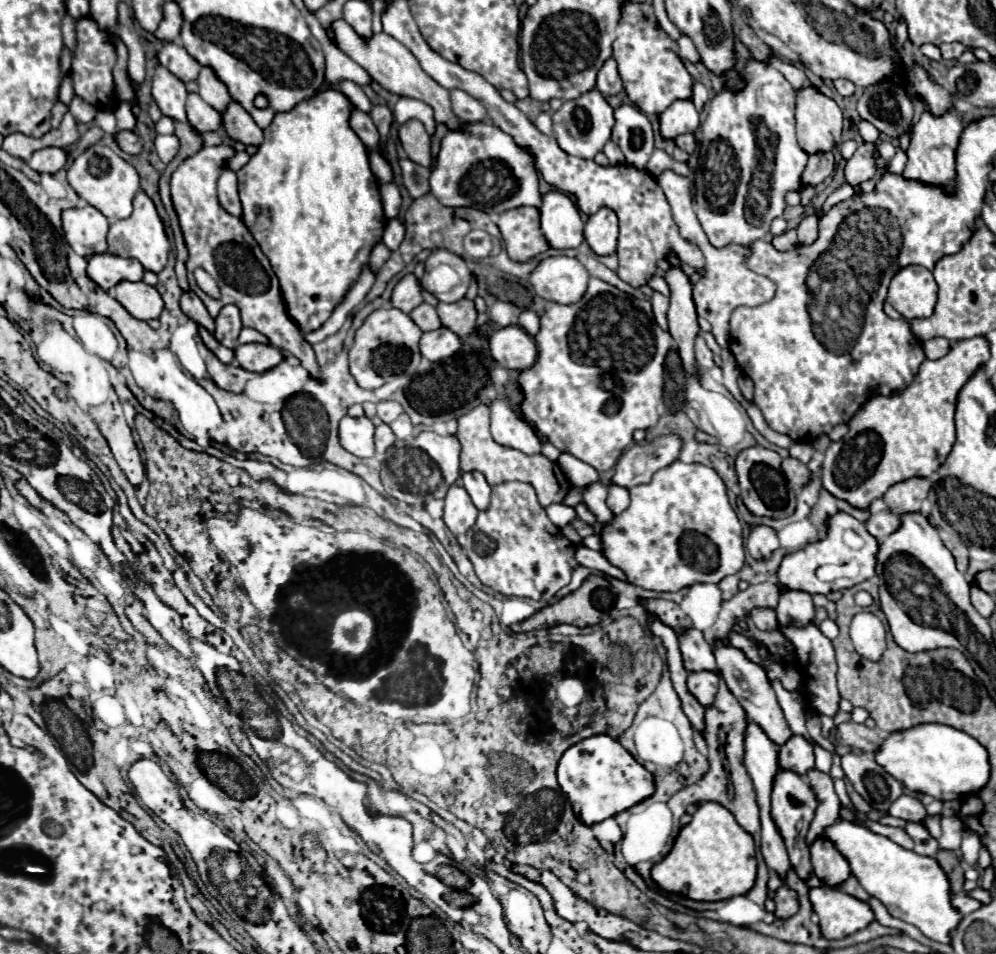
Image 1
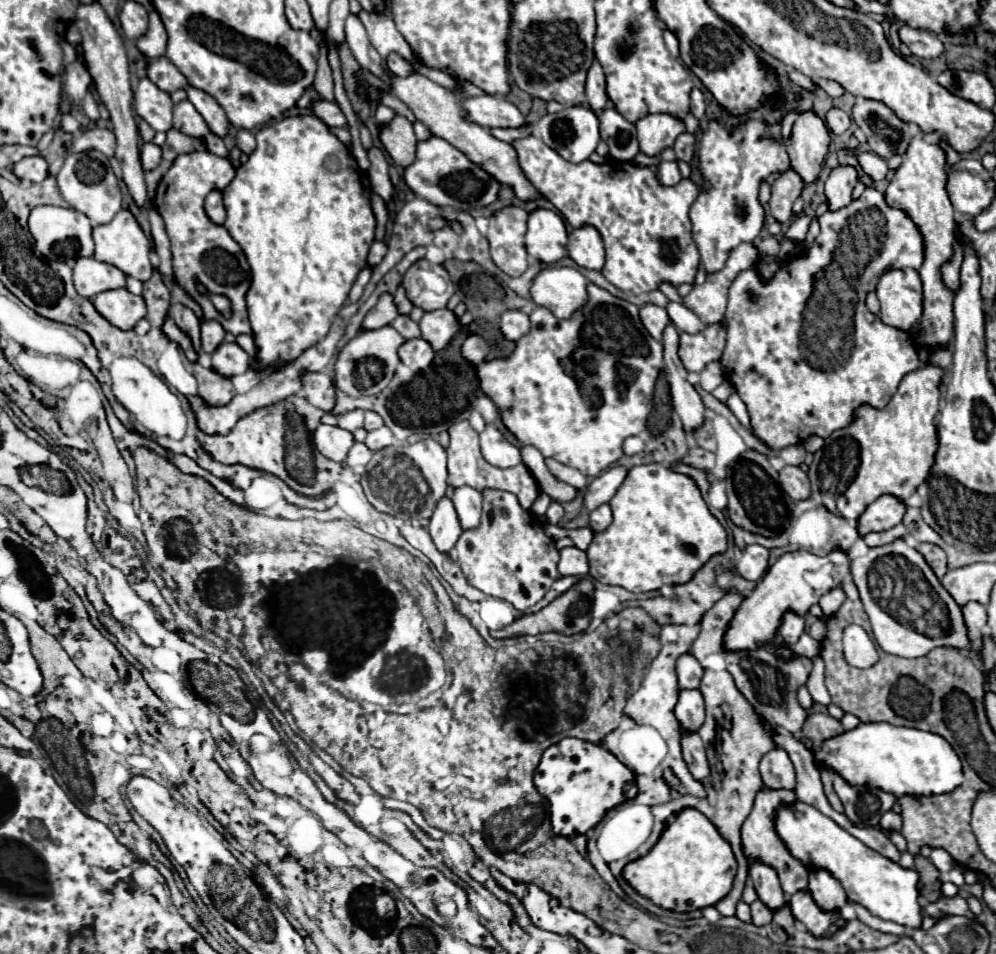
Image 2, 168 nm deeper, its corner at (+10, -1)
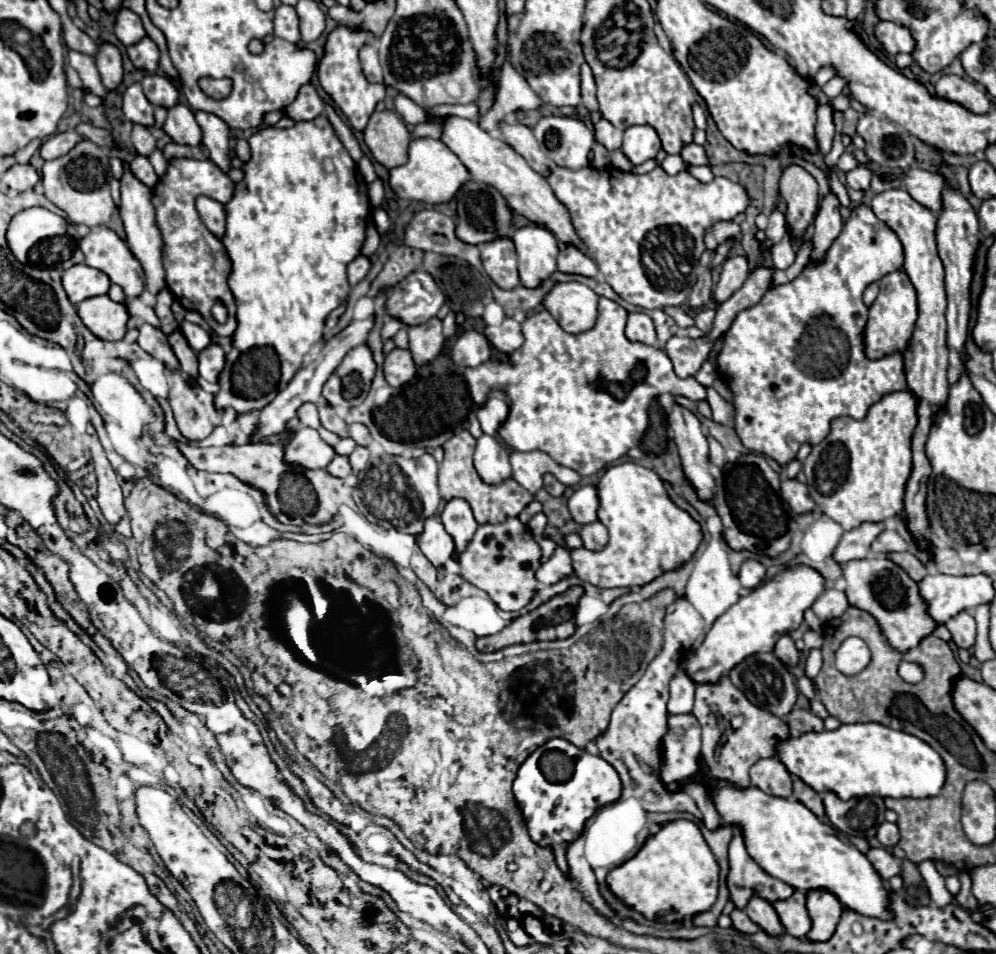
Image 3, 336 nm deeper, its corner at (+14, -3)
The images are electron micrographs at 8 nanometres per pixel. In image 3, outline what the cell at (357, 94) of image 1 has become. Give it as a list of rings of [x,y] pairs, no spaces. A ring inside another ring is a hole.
[[[362,157],[362,159],[358,161],[358,169],[360,169],[360,173],[362,173],[362,177],[364,177],[364,181],[366,181],[366,183],[372,183],[372,181],[376,179],[374,167],[372,167],[372,163],[370,163],[370,159],[368,159],[368,157]]]

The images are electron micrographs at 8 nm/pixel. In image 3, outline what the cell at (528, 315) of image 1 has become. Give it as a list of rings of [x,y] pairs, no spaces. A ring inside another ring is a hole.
[[[506,317],[498,327],[486,327],[484,335],[500,353],[506,353],[506,355],[514,353],[524,341],[520,323],[516,323],[512,317]]]

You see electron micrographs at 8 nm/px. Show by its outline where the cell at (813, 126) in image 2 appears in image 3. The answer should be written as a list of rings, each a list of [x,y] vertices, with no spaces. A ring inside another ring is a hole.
[[[798,165],[786,167],[780,179],[780,197],[786,201],[786,227],[792,239],[802,239],[818,211],[818,183]]]

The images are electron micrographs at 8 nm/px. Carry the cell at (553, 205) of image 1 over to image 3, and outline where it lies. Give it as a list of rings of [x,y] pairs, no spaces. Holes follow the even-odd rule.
[[[528,225],[512,233],[512,241],[518,253],[520,285],[526,289],[540,287],[556,271],[558,241],[540,225]]]

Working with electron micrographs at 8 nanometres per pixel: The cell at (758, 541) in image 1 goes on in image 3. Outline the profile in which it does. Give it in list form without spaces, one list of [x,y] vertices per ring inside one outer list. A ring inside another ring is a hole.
[[[748,559],[738,573],[738,579],[740,579],[742,587],[746,587],[746,589],[758,587],[764,581],[764,577],[766,577],[766,567],[754,559]]]

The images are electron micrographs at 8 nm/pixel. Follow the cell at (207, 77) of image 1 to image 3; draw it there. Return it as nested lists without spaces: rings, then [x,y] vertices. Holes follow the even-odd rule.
[[[196,111],[196,121],[202,129],[202,145],[210,151],[210,159],[224,171],[230,171],[230,157],[228,157],[228,133],[230,127],[212,113]]]

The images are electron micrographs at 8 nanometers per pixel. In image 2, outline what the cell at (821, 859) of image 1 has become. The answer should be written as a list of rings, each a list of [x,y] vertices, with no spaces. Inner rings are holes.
[[[816,867],[808,869],[810,875],[810,893],[814,897],[814,901],[818,903],[818,907],[822,907],[824,911],[834,911],[834,909],[842,909],[846,905],[846,893],[842,891],[842,885],[838,883],[838,879],[834,879],[834,875],[830,875],[830,871],[822,871]]]

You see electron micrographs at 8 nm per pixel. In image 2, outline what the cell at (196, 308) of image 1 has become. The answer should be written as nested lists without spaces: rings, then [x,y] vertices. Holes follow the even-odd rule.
[[[174,303],[172,309],[170,309],[170,317],[176,321],[176,325],[188,333],[192,337],[192,343],[194,343],[194,349],[200,351],[200,319],[192,313],[192,309],[180,305],[180,303]]]

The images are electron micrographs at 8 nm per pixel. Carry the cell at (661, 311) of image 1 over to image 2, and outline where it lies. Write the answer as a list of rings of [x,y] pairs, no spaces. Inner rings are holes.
[[[646,303],[646,305],[640,307],[640,319],[642,319],[644,327],[648,329],[648,333],[654,339],[662,341],[662,331],[664,331],[664,327],[670,321],[666,309],[664,307],[658,307],[658,305],[652,305],[652,303]]]

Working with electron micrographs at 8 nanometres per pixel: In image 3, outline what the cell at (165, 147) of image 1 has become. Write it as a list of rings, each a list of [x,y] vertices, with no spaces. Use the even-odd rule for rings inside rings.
[[[142,155],[134,157],[134,161],[130,161],[130,171],[134,173],[134,177],[136,177],[138,181],[142,181],[142,183],[148,185],[148,187],[154,187],[156,181],[158,181],[158,177],[156,177],[150,161],[148,161],[146,157],[142,157]]]

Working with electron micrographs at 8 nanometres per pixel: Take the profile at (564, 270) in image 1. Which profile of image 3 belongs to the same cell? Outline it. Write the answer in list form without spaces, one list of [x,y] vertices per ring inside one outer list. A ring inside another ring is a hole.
[[[576,281],[558,283],[544,299],[544,307],[564,331],[582,333],[594,327],[598,317],[598,295]]]

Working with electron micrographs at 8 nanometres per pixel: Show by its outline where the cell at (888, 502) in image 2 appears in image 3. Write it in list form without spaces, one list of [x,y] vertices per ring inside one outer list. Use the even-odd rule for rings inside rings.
[[[862,523],[858,529],[850,529],[842,535],[832,557],[836,563],[844,565],[852,559],[870,557],[870,543],[882,533],[884,523]]]

